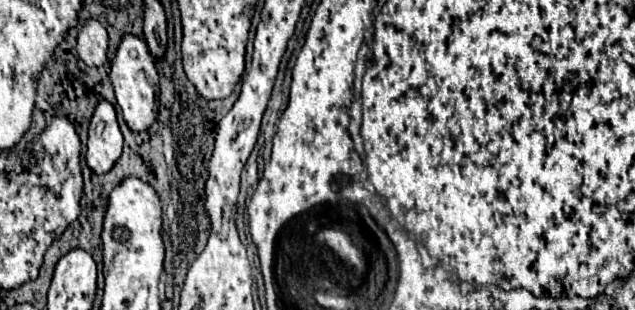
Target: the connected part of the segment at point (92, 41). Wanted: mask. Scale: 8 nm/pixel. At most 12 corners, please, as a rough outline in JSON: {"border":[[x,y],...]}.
{"border":[[90,19],[78,31],[76,51],[88,67],[106,61],[108,33]]}

